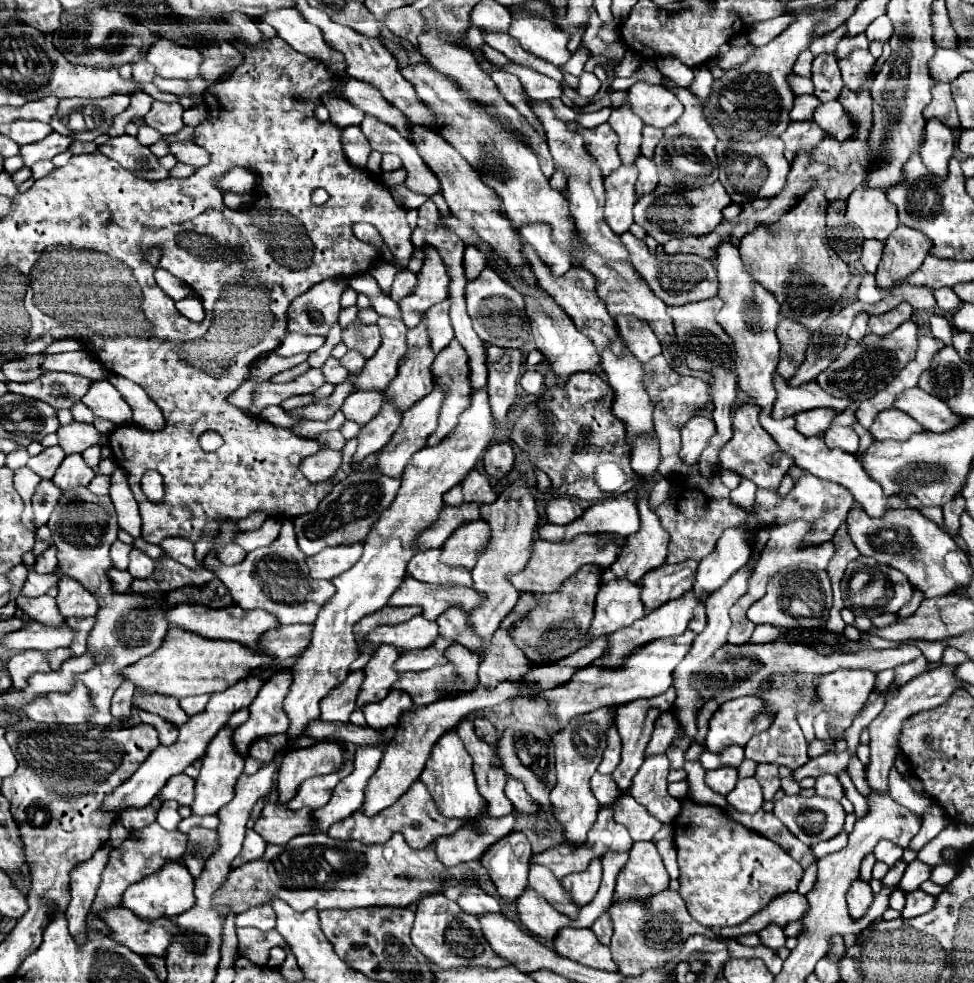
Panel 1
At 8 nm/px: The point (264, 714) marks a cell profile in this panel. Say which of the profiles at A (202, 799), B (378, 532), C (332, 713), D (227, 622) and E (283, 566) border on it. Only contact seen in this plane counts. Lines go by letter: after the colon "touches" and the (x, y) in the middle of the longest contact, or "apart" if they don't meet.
A: touches (235, 744)
B: touches (283, 701)
C: apart
D: apart
E: apart

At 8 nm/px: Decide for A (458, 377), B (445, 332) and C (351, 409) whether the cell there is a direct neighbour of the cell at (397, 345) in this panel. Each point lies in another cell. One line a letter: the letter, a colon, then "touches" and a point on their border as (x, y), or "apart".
A: apart
B: apart
C: touches (370, 389)

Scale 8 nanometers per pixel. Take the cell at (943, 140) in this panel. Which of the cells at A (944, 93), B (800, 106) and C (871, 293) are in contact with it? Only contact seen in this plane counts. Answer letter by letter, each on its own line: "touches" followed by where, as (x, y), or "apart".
A: touches (941, 122)
B: apart
C: apart

